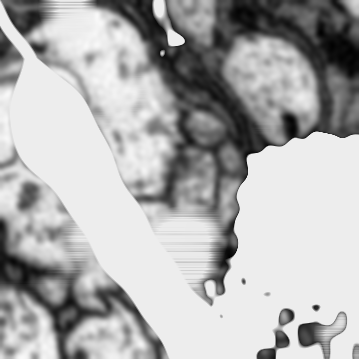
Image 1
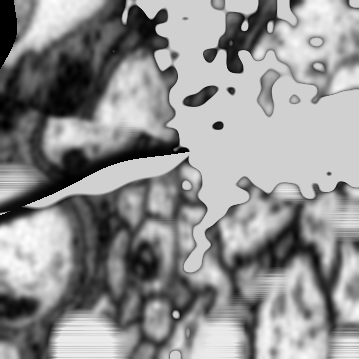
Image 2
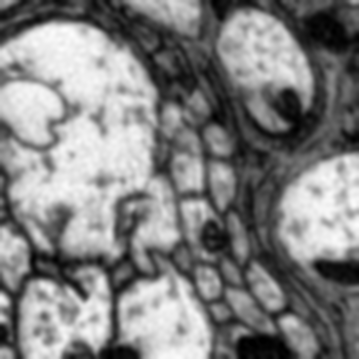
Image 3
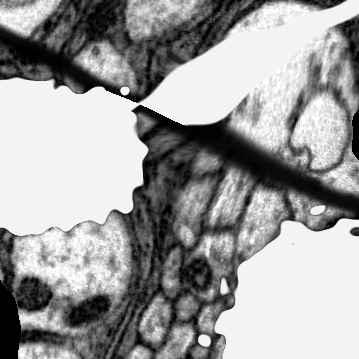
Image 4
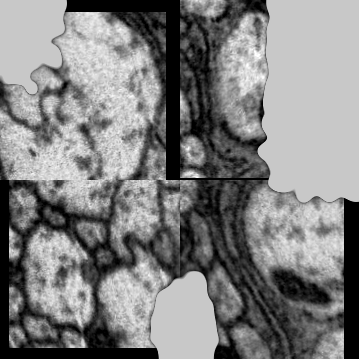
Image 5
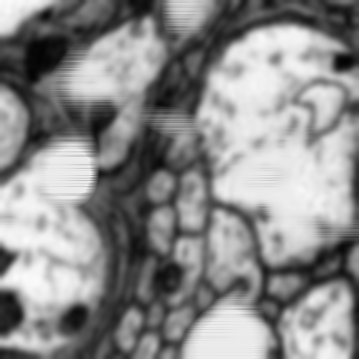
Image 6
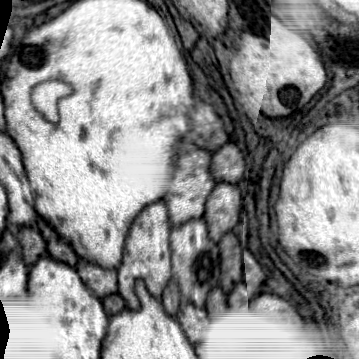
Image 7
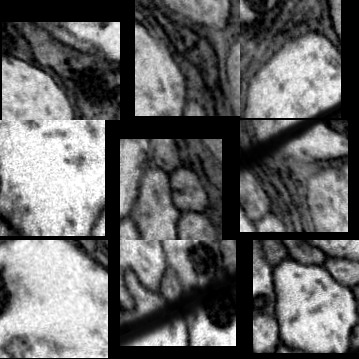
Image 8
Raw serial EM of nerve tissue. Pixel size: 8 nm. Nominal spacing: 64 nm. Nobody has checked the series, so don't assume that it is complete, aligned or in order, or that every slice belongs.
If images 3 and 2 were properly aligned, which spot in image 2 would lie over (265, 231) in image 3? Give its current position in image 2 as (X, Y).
(89, 257)

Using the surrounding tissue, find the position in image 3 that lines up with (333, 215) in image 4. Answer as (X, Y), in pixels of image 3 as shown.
(67, 250)

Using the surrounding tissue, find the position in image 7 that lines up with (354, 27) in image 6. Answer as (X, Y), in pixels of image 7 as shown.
(25, 21)

